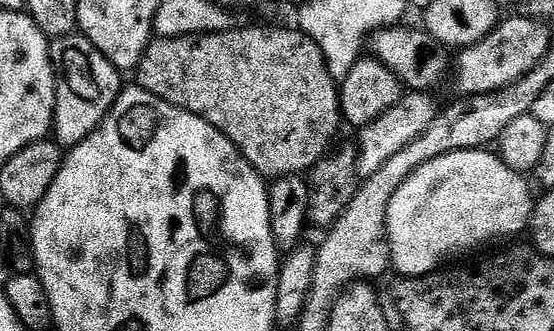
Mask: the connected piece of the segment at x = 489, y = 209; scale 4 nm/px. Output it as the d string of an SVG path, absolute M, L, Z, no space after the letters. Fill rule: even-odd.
M466 149L433 159L419 168L393 195L387 212L387 240L391 242L391 265L403 277L426 277L446 266L450 257L471 253L490 241L515 237L533 220L531 189L503 158L487 149Z

